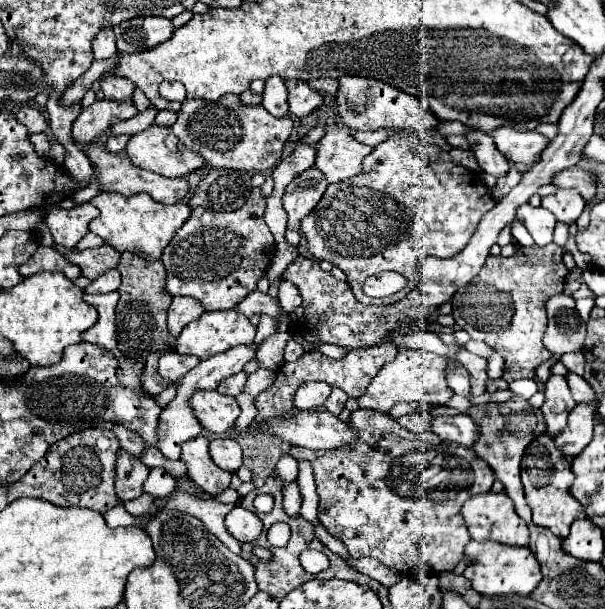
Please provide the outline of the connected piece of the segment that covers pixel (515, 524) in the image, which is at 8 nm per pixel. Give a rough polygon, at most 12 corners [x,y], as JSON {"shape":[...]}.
{"shape":[[505,493],[475,495],[461,515],[475,541],[527,545]]}

